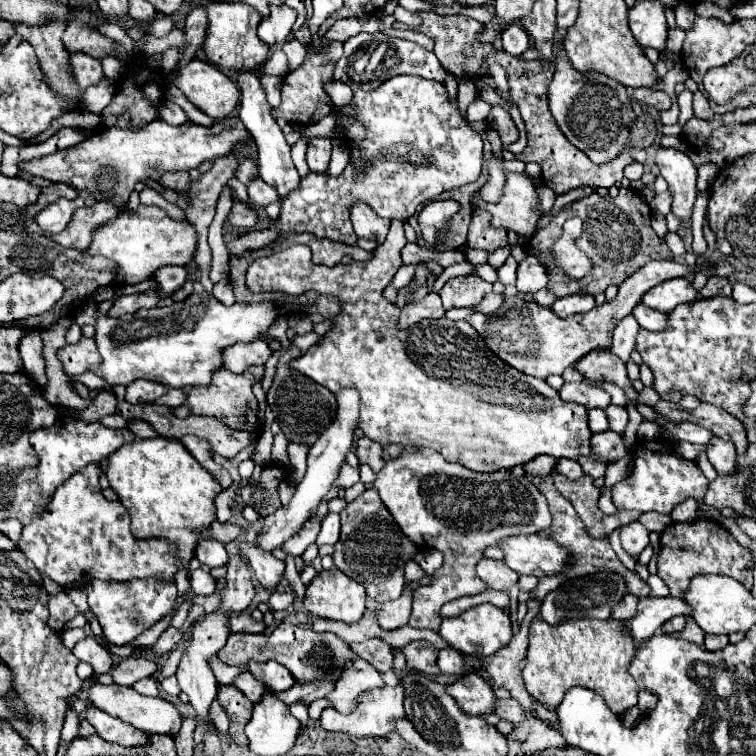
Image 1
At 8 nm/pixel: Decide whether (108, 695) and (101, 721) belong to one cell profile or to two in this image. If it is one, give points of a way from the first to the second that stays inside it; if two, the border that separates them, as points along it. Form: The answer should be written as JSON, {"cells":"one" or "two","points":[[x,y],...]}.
{"cells":"two","points":[[90,705],[95,705],[99,710],[108,712],[111,716],[127,721],[135,728],[148,733]]}

